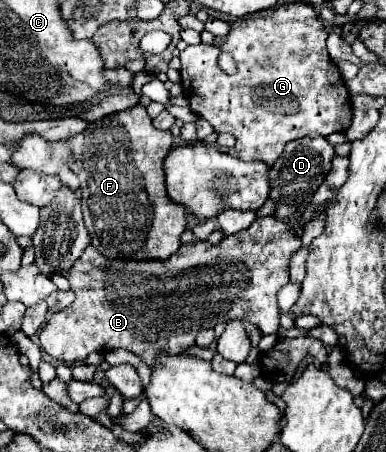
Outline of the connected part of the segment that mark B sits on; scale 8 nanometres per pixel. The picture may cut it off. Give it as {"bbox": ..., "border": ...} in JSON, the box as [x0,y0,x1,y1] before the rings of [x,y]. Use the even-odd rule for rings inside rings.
{"bbox":[38,217,302,367],"border":[[[274,217],[256,219],[246,231],[240,231],[238,235],[224,237],[218,245],[210,245],[208,241],[192,241],[192,243],[184,245],[178,253],[174,253],[174,255],[172,255],[170,259],[166,259],[166,261],[108,261],[108,259],[104,259],[92,245],[88,245],[86,251],[72,263],[72,267],[66,269],[66,271],[62,271],[62,275],[68,277],[70,289],[76,293],[76,299],[74,299],[74,303],[72,303],[70,307],[66,307],[64,311],[54,313],[54,315],[48,319],[46,327],[44,327],[44,329],[40,331],[40,335],[38,335],[38,337],[40,337],[40,345],[42,345],[42,349],[44,349],[50,357],[54,357],[54,359],[58,359],[58,361],[64,361],[64,363],[82,361],[82,359],[86,359],[92,351],[108,351],[108,349],[118,349],[118,347],[120,347],[120,349],[126,349],[126,351],[138,355],[146,365],[152,367],[152,365],[156,365],[156,359],[158,359],[160,355],[178,355],[178,353],[182,353],[184,349],[192,347],[192,345],[194,345],[194,339],[196,339],[196,333],[198,333],[200,329],[214,329],[214,325],[226,322],[232,318],[242,317],[244,321],[250,321],[250,323],[258,325],[264,335],[276,333],[276,331],[278,331],[278,325],[280,325],[280,307],[278,307],[278,303],[276,303],[276,293],[280,291],[282,285],[286,285],[286,283],[290,281],[290,277],[288,277],[290,255],[292,255],[294,251],[298,251],[300,245],[302,245],[300,237],[296,237],[296,235],[290,231],[290,227],[288,227],[286,223],[276,221]]]}

